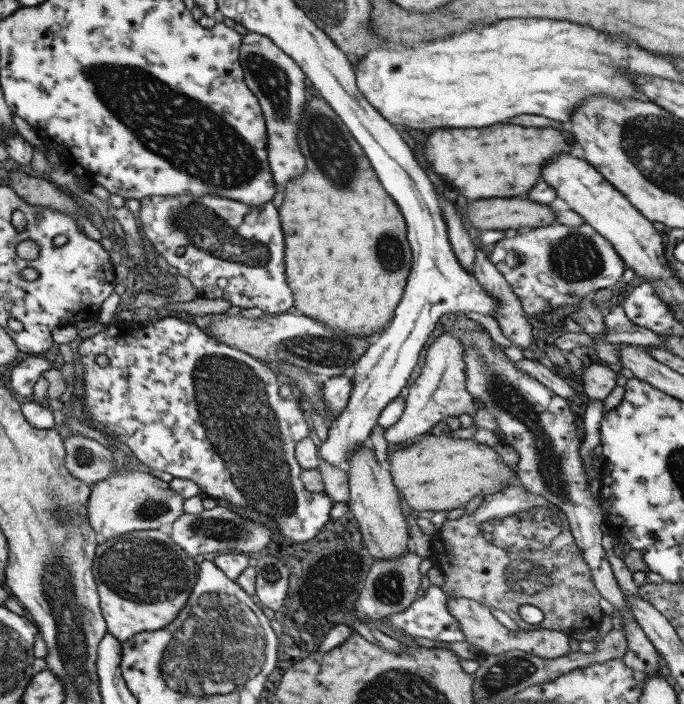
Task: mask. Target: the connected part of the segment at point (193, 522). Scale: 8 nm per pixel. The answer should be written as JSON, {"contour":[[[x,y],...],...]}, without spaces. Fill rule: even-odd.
{"contour":[[[220,503],[212,509],[204,509],[199,514],[186,513],[174,523],[164,528],[170,538],[195,560],[203,557],[212,557],[215,554],[260,552],[269,542],[272,542],[272,530],[258,521],[242,518],[225,503]]]}

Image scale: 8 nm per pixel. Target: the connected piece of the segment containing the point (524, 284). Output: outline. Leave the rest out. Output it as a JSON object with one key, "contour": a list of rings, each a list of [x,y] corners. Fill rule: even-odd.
{"contour":[[[556,222],[552,225],[542,225],[531,228],[524,233],[521,230],[508,230],[506,237],[493,244],[492,251],[486,252],[488,260],[504,275],[514,294],[521,300],[526,316],[540,320],[556,308],[576,306],[585,297],[591,296],[601,288],[613,288],[620,285],[624,274],[625,262],[620,258],[614,246],[601,234],[594,231],[590,225],[566,226]]]}

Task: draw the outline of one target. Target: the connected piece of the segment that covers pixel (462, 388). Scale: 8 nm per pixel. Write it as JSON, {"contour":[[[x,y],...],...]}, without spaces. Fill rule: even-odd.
{"contour":[[[449,333],[442,334],[438,340],[430,344],[426,352],[426,364],[420,370],[419,378],[405,391],[406,407],[400,420],[384,432],[390,448],[403,447],[419,434],[436,432],[448,416],[470,414],[474,417],[477,408],[471,395],[466,391],[465,377],[463,349],[459,341]]]}

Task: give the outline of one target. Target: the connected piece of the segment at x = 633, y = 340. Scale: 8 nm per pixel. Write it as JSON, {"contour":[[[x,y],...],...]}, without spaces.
{"contour":[[[621,305],[614,306],[604,321],[607,342],[620,346],[638,345],[646,349],[661,347],[661,336],[630,321]]]}

